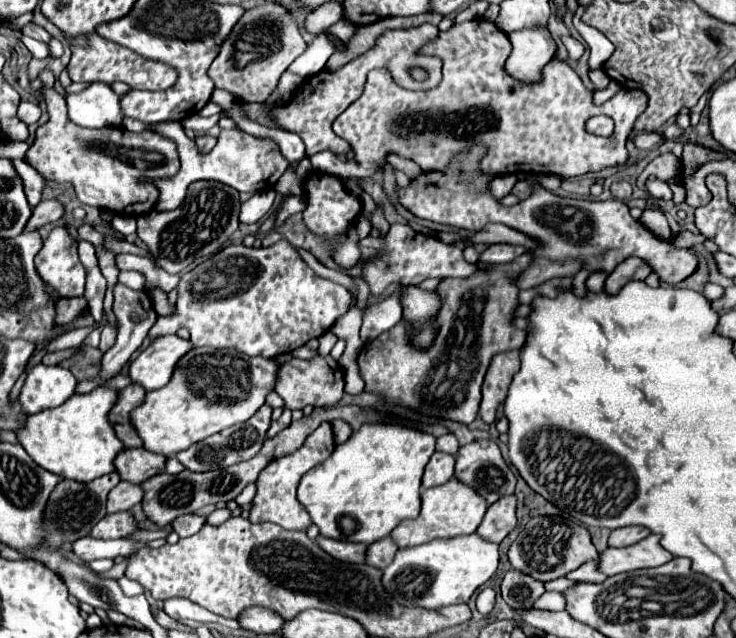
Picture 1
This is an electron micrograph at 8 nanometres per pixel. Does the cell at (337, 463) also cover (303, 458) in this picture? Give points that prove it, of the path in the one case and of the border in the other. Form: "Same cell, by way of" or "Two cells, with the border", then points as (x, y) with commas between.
Two cells, with the border (309, 514), (297, 497), (299, 483), (307, 471), (310, 471), (333, 454), (336, 444)

